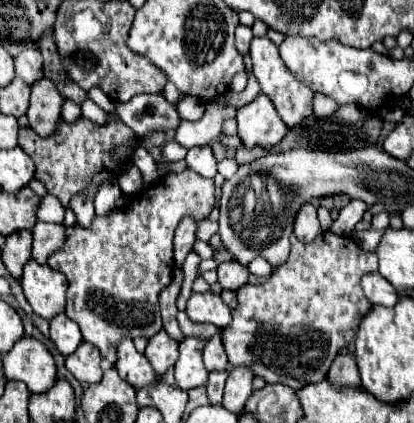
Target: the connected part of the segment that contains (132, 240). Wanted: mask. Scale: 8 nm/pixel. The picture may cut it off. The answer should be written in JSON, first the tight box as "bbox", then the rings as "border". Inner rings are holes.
{"bbox":[49,169,215,363],"border":[[[191,169],[167,173],[159,183],[141,189],[127,207],[117,209],[109,219],[95,217],[89,231],[77,225],[63,251],[49,257],[49,267],[63,273],[69,283],[67,317],[79,325],[83,339],[95,345],[105,359],[115,363],[115,347],[121,337],[151,339],[163,329],[157,297],[171,283],[173,233],[185,215],[207,217],[213,205],[215,187],[211,179]]]}

